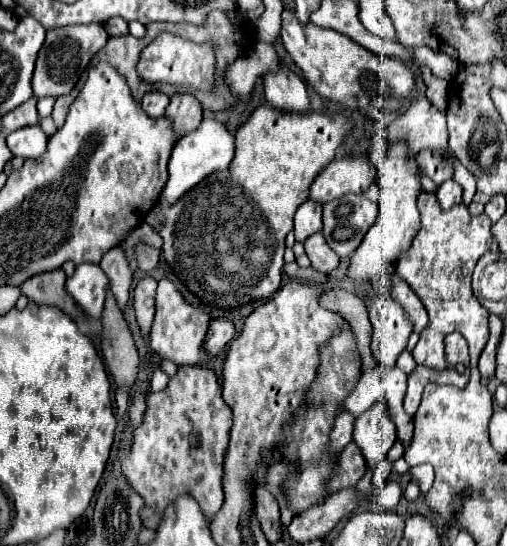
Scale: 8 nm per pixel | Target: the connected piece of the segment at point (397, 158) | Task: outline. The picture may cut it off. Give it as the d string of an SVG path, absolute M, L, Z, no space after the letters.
M397 141L395 145L389 143L387 155L383 163L377 167L377 185L379 185L379 217L375 225L367 231L365 239L349 259L347 277L357 283L377 283L381 279L381 273L393 271L395 263L399 261L399 255L407 251L411 239L419 233L419 209L417 209L417 195L421 191L419 179L417 179L417 165L413 159L407 161L409 149L403 141Z

